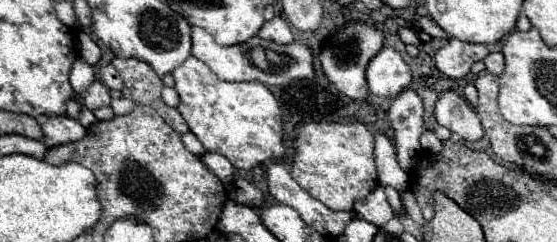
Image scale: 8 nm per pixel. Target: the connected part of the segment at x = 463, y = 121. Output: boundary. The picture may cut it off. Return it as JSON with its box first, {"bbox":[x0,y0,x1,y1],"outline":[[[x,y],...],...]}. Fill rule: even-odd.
{"bbox":[434,91,484,141],"outline":[[[446,91],[438,97],[434,115],[440,125],[460,135],[464,141],[478,141],[484,137],[484,127],[474,107],[454,91]],[[480,129],[482,129],[482,135],[480,135]]]}

